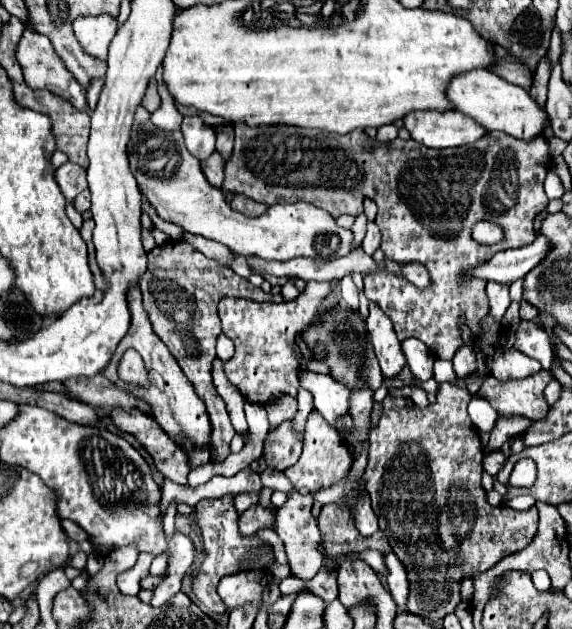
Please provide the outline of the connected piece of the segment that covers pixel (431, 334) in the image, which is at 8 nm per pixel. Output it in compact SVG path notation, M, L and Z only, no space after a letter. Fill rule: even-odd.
M237 122L235 126L235 148L225 166L225 182L221 188L225 192L237 192L253 198L255 202L273 204L293 204L293 202L311 202L323 210L327 210L333 218L343 214L359 216L363 212L363 198L375 200L379 206L377 226L381 232L381 249L387 258L397 262L425 262L429 274L433 274L433 286L427 290L417 290L411 282L397 278L387 272L367 274L365 276L365 296L371 302L377 302L389 318L393 318L393 326L397 330L397 338L419 338L427 344L435 358L451 360L455 350L461 346L459 332L459 316L467 318L467 326L473 336L477 336L479 322L487 314L487 296L485 296L485 280L469 280L459 284L459 274L467 268L487 262L505 248L521 248L531 244L535 236L533 218L541 210L547 208L549 198L543 192L543 180L551 170L551 154L545 138L535 136L533 140L519 140L503 132L487 132L471 146L463 148L445 148L433 150L417 144L413 138L401 140L395 138L391 142L377 142L369 138L363 130L353 130L345 136L323 132L323 130L307 130L297 126L257 126L249 128L245 122ZM477 220L491 220L505 228L505 238L493 246L481 246L471 238L471 228Z

